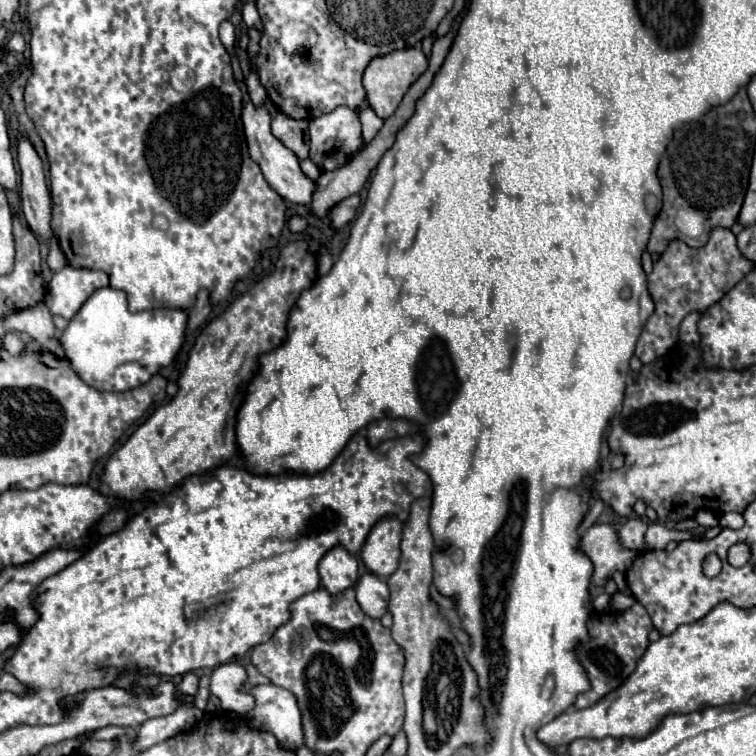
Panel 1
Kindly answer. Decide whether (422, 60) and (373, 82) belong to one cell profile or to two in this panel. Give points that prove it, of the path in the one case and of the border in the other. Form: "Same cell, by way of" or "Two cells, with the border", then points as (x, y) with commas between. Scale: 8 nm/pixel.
Same cell, by way of (395, 62)

